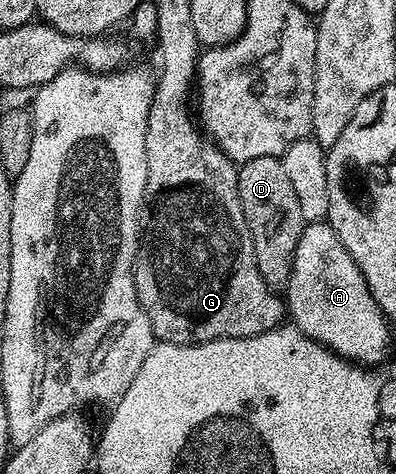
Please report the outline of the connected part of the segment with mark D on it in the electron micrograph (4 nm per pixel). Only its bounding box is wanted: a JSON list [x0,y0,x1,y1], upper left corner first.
[237,155,307,289]

